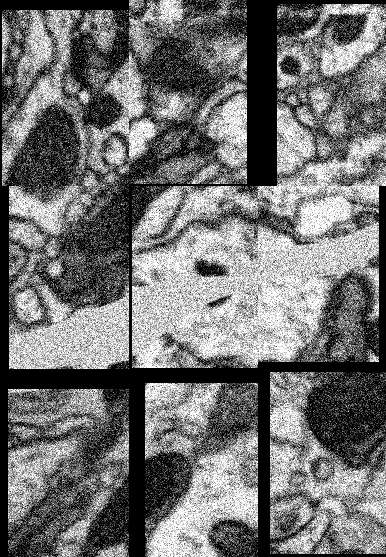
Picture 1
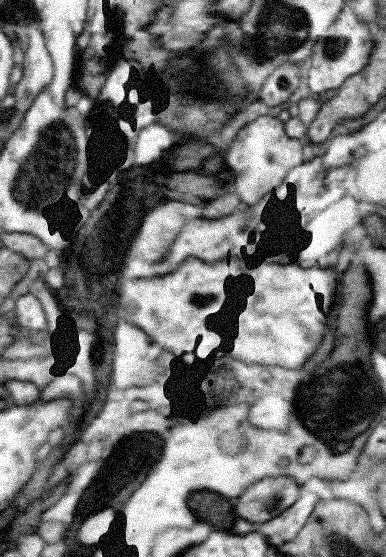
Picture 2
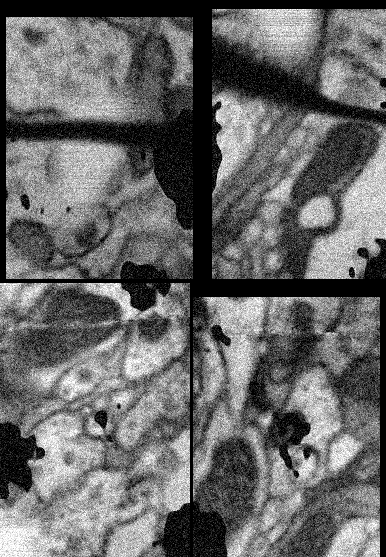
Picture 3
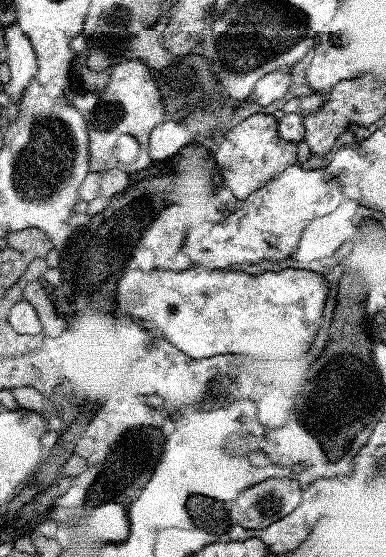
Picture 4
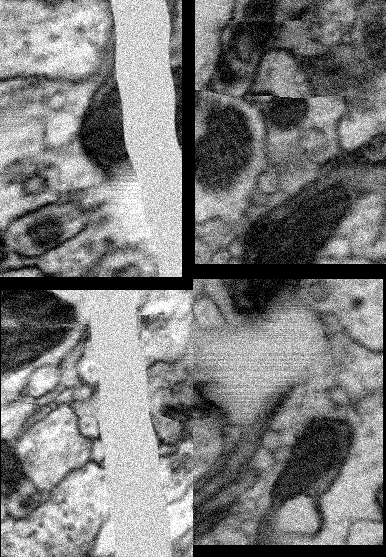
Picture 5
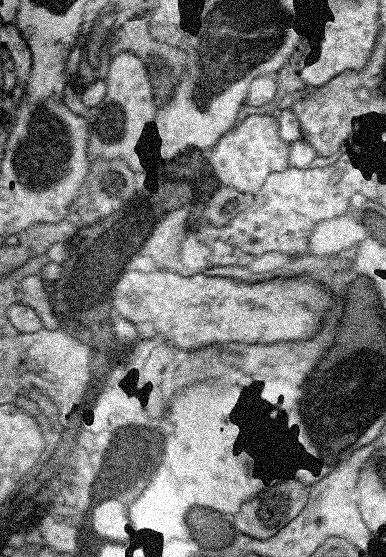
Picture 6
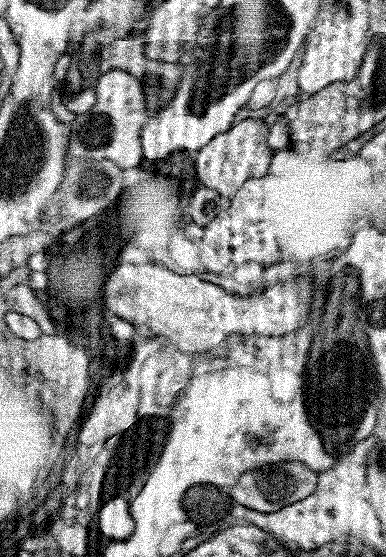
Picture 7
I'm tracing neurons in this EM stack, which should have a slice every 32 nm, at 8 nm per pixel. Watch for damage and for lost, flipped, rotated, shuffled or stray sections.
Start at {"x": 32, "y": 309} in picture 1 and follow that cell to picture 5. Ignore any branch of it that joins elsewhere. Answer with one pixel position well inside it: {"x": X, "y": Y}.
{"x": 206, "y": 313}

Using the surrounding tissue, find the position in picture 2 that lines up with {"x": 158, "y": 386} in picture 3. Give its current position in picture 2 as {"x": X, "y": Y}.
{"x": 339, "y": 95}

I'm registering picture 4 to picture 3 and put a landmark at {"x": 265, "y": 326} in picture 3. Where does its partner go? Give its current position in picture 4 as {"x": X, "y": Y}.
{"x": 84, "y": 24}

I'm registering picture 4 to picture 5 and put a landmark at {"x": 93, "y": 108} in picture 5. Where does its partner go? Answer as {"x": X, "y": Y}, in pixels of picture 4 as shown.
{"x": 304, "y": 382}

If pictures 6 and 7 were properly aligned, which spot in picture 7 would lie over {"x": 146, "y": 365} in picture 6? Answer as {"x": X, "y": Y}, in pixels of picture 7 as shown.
{"x": 142, "y": 369}

